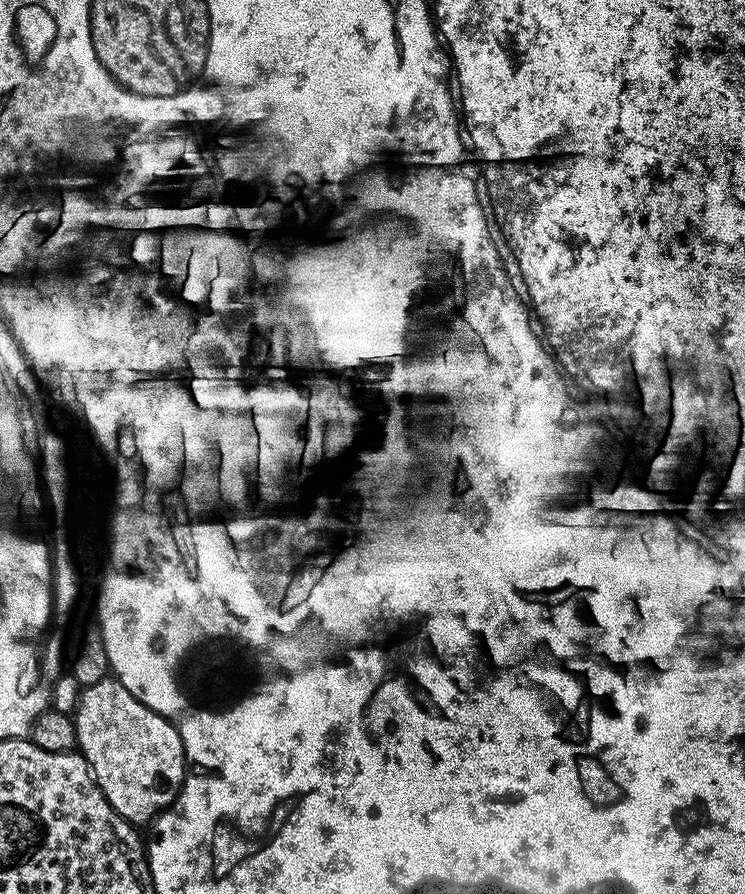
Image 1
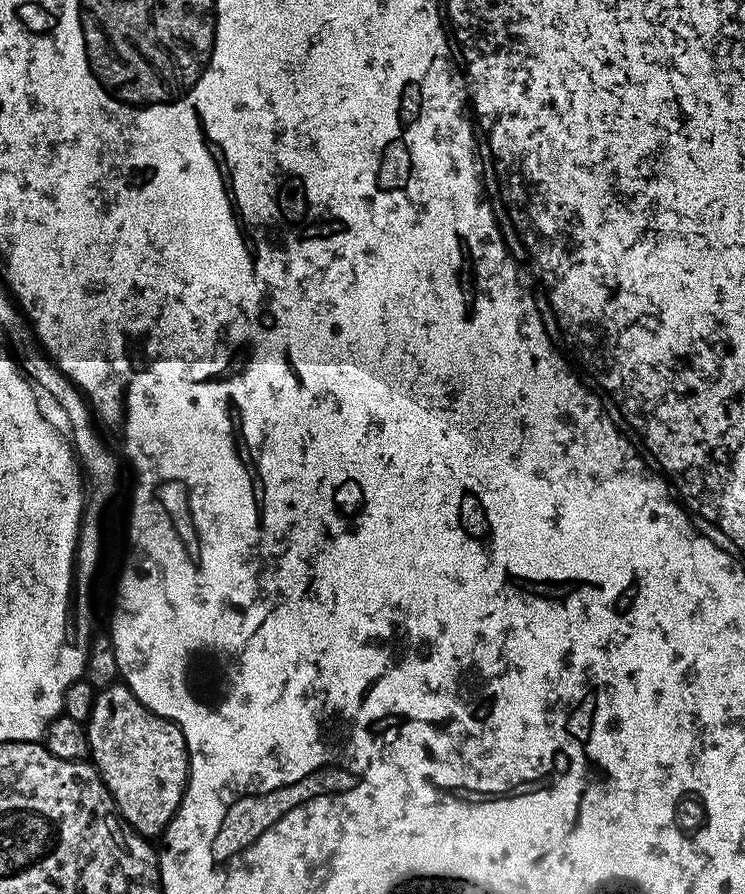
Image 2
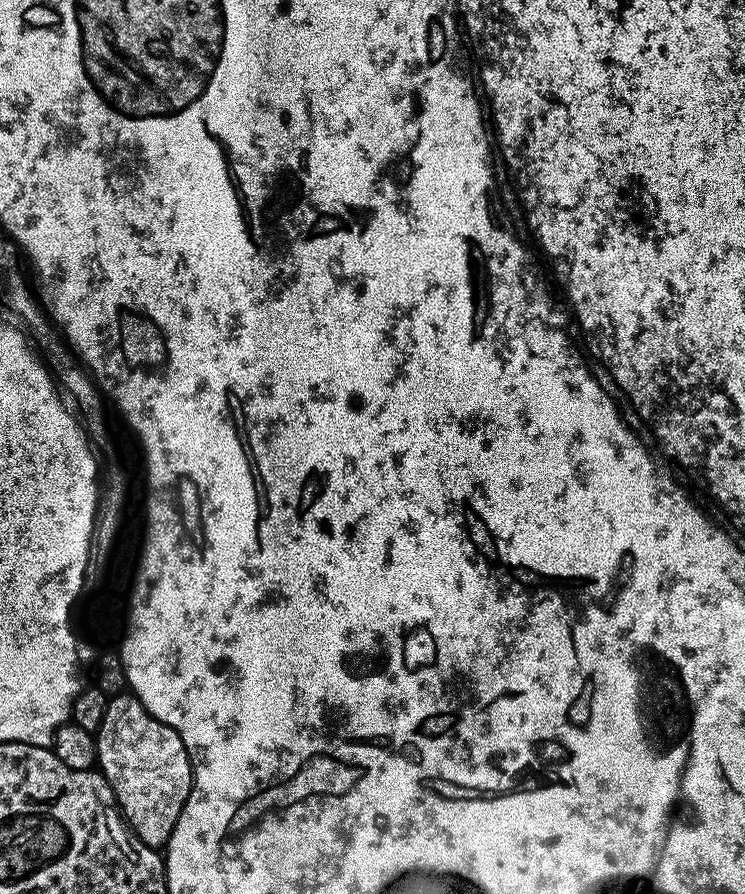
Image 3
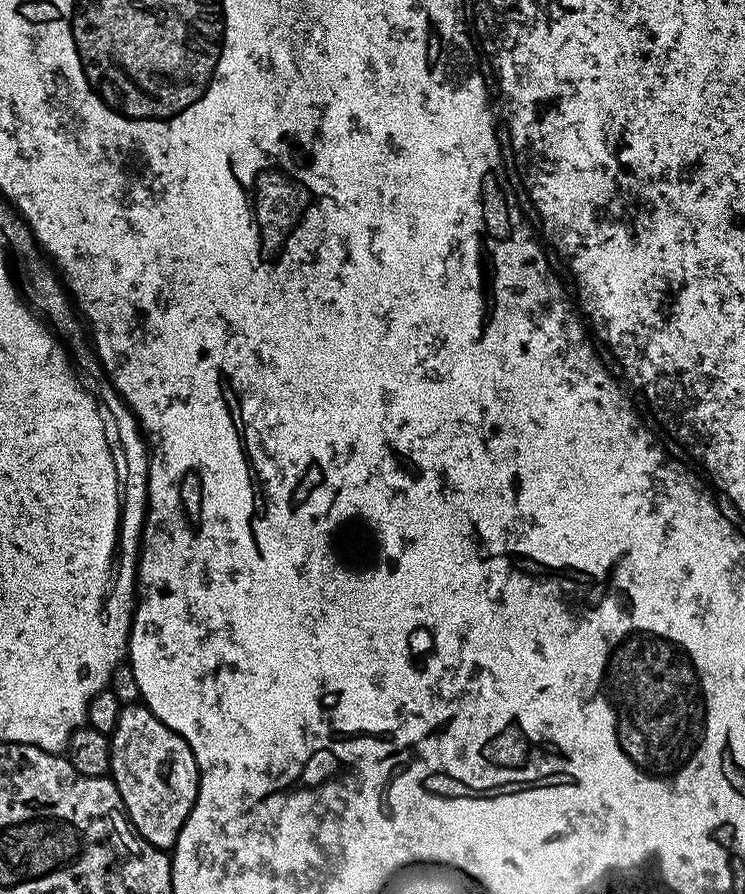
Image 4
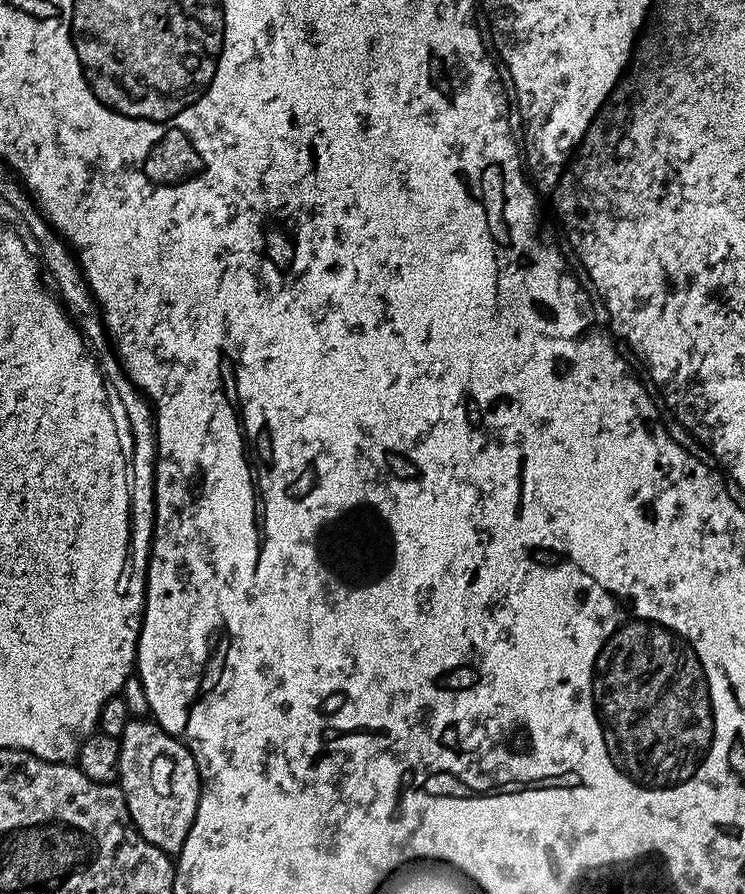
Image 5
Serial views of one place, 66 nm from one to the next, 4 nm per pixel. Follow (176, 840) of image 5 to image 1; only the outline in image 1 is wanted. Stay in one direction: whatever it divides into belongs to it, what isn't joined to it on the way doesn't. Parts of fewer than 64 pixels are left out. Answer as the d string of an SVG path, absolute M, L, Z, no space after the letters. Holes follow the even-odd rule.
M105 678L102 682L94 682L89 688L81 688L74 721L76 748L88 764L88 769L102 790L106 802L122 819L133 826L141 826L140 824L144 823L147 825L176 801L176 796L184 784L186 761L180 731L171 720L159 716L141 700L134 698L134 694L130 694L130 690L126 690L120 680Z

